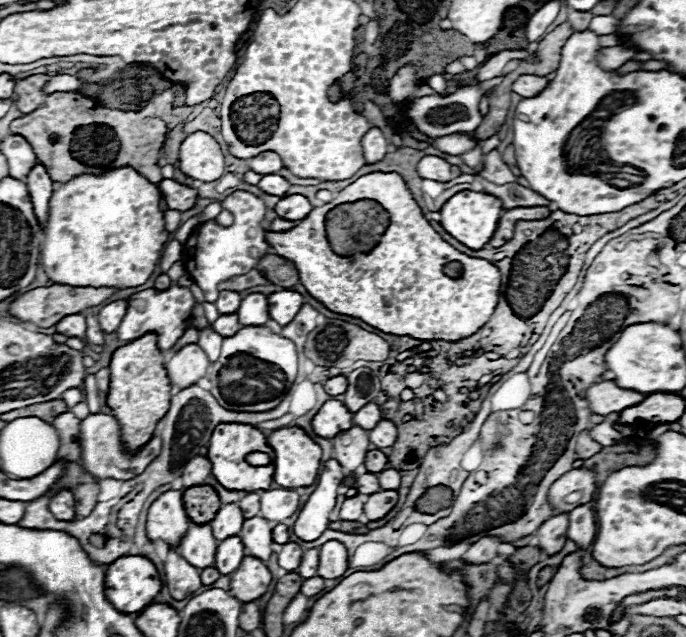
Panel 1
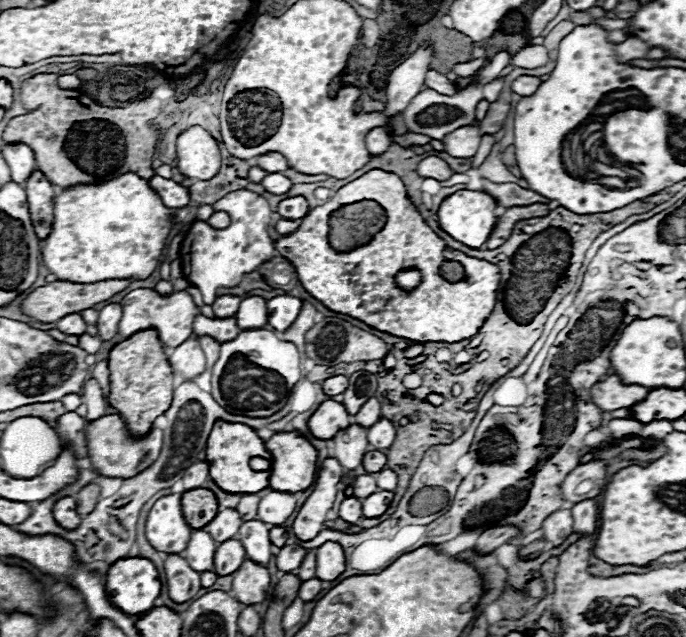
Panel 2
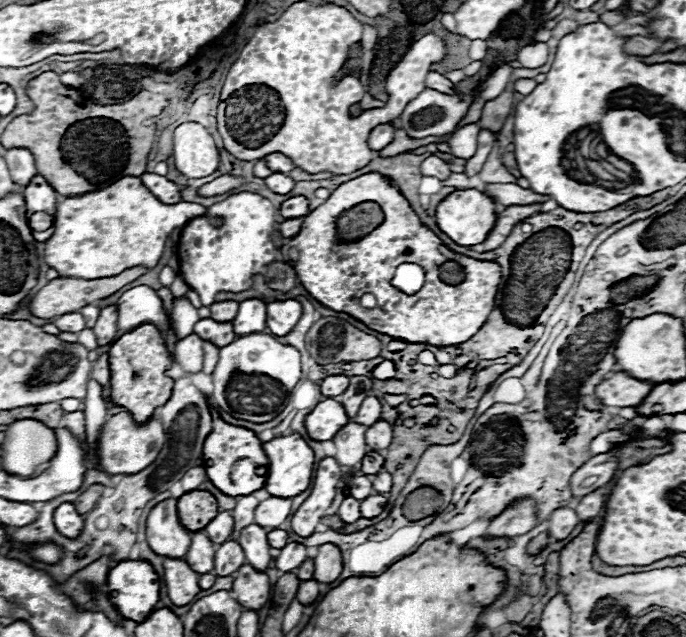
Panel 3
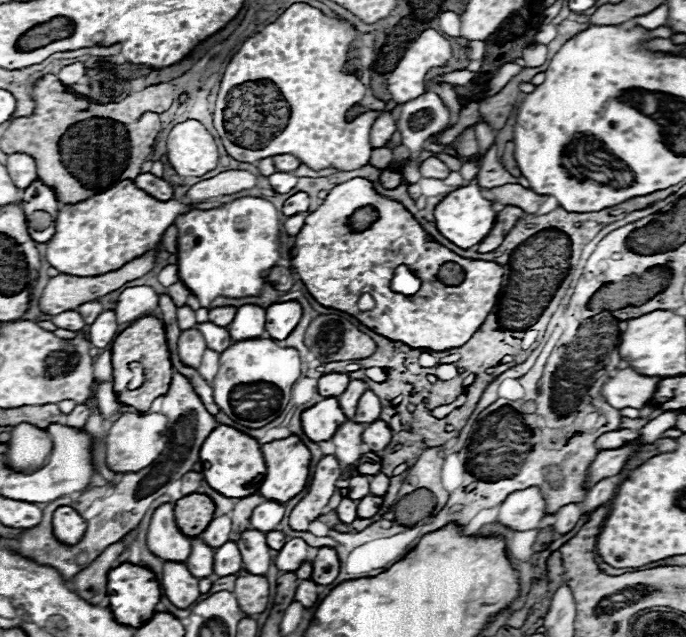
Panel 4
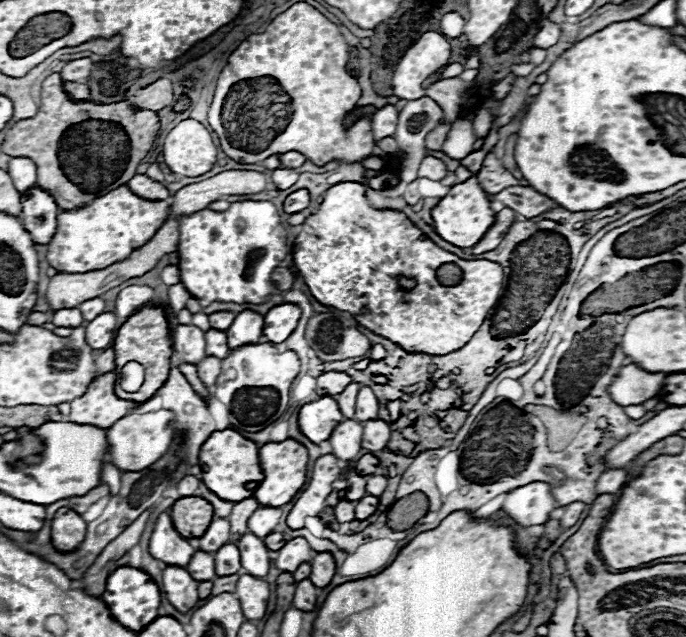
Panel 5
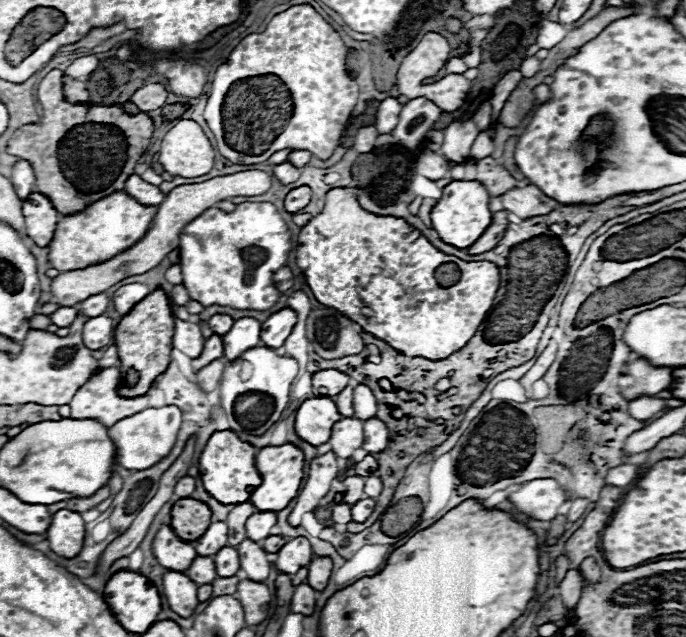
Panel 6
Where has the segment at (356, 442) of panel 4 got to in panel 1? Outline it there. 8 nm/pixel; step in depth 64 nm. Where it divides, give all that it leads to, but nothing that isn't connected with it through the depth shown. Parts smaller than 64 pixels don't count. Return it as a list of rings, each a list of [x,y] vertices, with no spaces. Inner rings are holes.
[[[352,426],[348,430],[342,430],[332,438],[334,452],[332,458],[340,462],[340,466],[346,470],[346,474],[354,472],[360,464],[364,464],[364,456],[371,449],[368,440],[368,432],[360,426]]]

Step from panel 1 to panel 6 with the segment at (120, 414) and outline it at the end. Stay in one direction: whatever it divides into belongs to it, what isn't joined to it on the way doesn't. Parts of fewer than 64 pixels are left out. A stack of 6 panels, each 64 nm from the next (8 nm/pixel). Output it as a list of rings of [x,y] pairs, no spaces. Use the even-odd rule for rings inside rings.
[[[162,288],[150,292],[150,296],[142,298],[126,316],[122,316],[120,324],[114,330],[114,344],[118,348],[120,368],[124,372],[134,368],[140,376],[134,388],[120,392],[122,396],[142,396],[150,390],[154,378],[162,374],[170,362],[172,334],[174,334],[174,312],[170,306],[170,298]]]

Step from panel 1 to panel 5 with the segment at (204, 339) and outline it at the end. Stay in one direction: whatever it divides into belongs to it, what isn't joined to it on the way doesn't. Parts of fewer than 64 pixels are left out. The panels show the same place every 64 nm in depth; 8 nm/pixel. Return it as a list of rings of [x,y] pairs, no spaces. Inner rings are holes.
[[[204,358],[200,364],[198,364],[198,378],[202,380],[202,384],[206,388],[212,388],[216,384],[216,378],[220,376],[220,370],[222,370],[222,362],[220,358]]]

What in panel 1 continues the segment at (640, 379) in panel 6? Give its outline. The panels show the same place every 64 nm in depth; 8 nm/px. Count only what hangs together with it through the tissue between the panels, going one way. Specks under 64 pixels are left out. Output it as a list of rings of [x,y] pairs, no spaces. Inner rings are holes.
[[[604,380],[588,388],[586,400],[590,402],[590,408],[594,414],[610,414],[610,412],[622,412],[628,406],[634,406],[644,400],[642,392],[630,392],[624,388],[618,388],[614,380]]]

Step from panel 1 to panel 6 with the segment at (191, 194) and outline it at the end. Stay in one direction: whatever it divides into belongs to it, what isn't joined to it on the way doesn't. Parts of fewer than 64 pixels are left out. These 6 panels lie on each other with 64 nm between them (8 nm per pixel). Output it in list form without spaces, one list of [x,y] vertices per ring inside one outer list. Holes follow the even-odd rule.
[[[132,174],[130,180],[126,180],[124,192],[128,196],[132,196],[134,200],[138,200],[138,204],[142,204],[142,206],[156,206],[164,200],[164,194],[158,190],[158,186],[152,186],[152,184],[144,182],[136,174]]]

